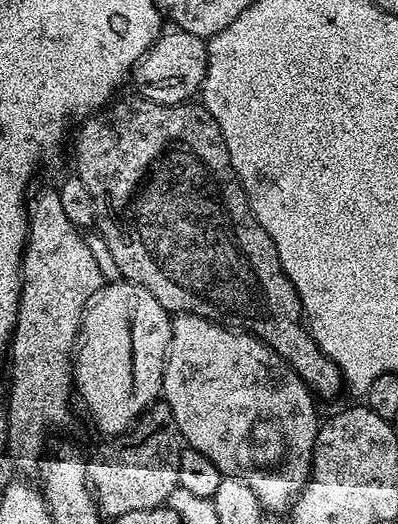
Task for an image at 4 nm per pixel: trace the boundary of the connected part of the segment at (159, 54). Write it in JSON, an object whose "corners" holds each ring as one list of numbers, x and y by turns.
{"corners":[[166,29,139,63,134,64,132,83,139,96,151,99,153,103,176,105,191,102,201,92,202,82,210,64,210,52,207,40,196,37,196,33,188,33,177,29]]}

